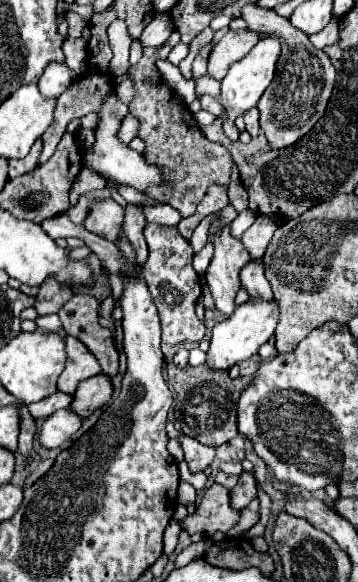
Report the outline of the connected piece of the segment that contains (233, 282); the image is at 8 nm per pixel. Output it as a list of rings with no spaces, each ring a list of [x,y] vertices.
[[[218,219],[210,223],[208,235],[214,243],[214,255],[204,273],[204,279],[212,291],[216,309],[220,309],[228,317],[234,311],[234,297],[240,289],[240,269],[250,261],[250,255],[240,239],[234,239],[230,235],[230,227],[220,223]]]

